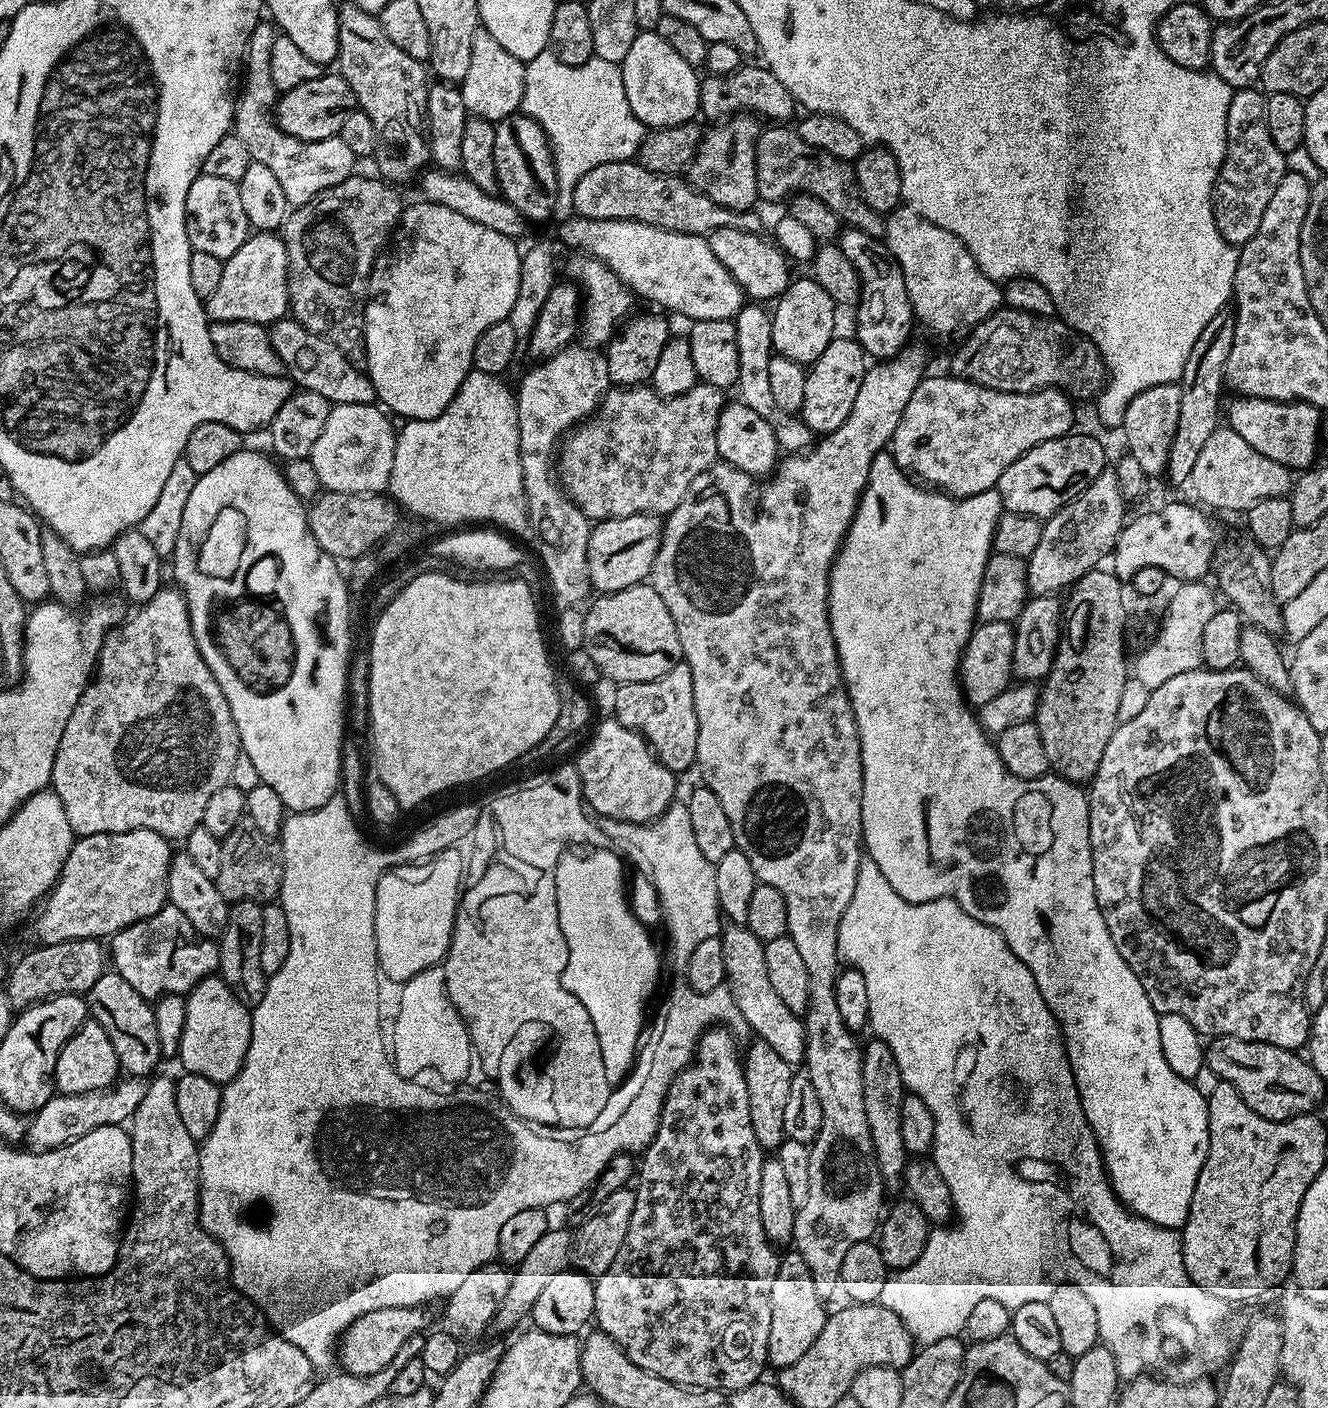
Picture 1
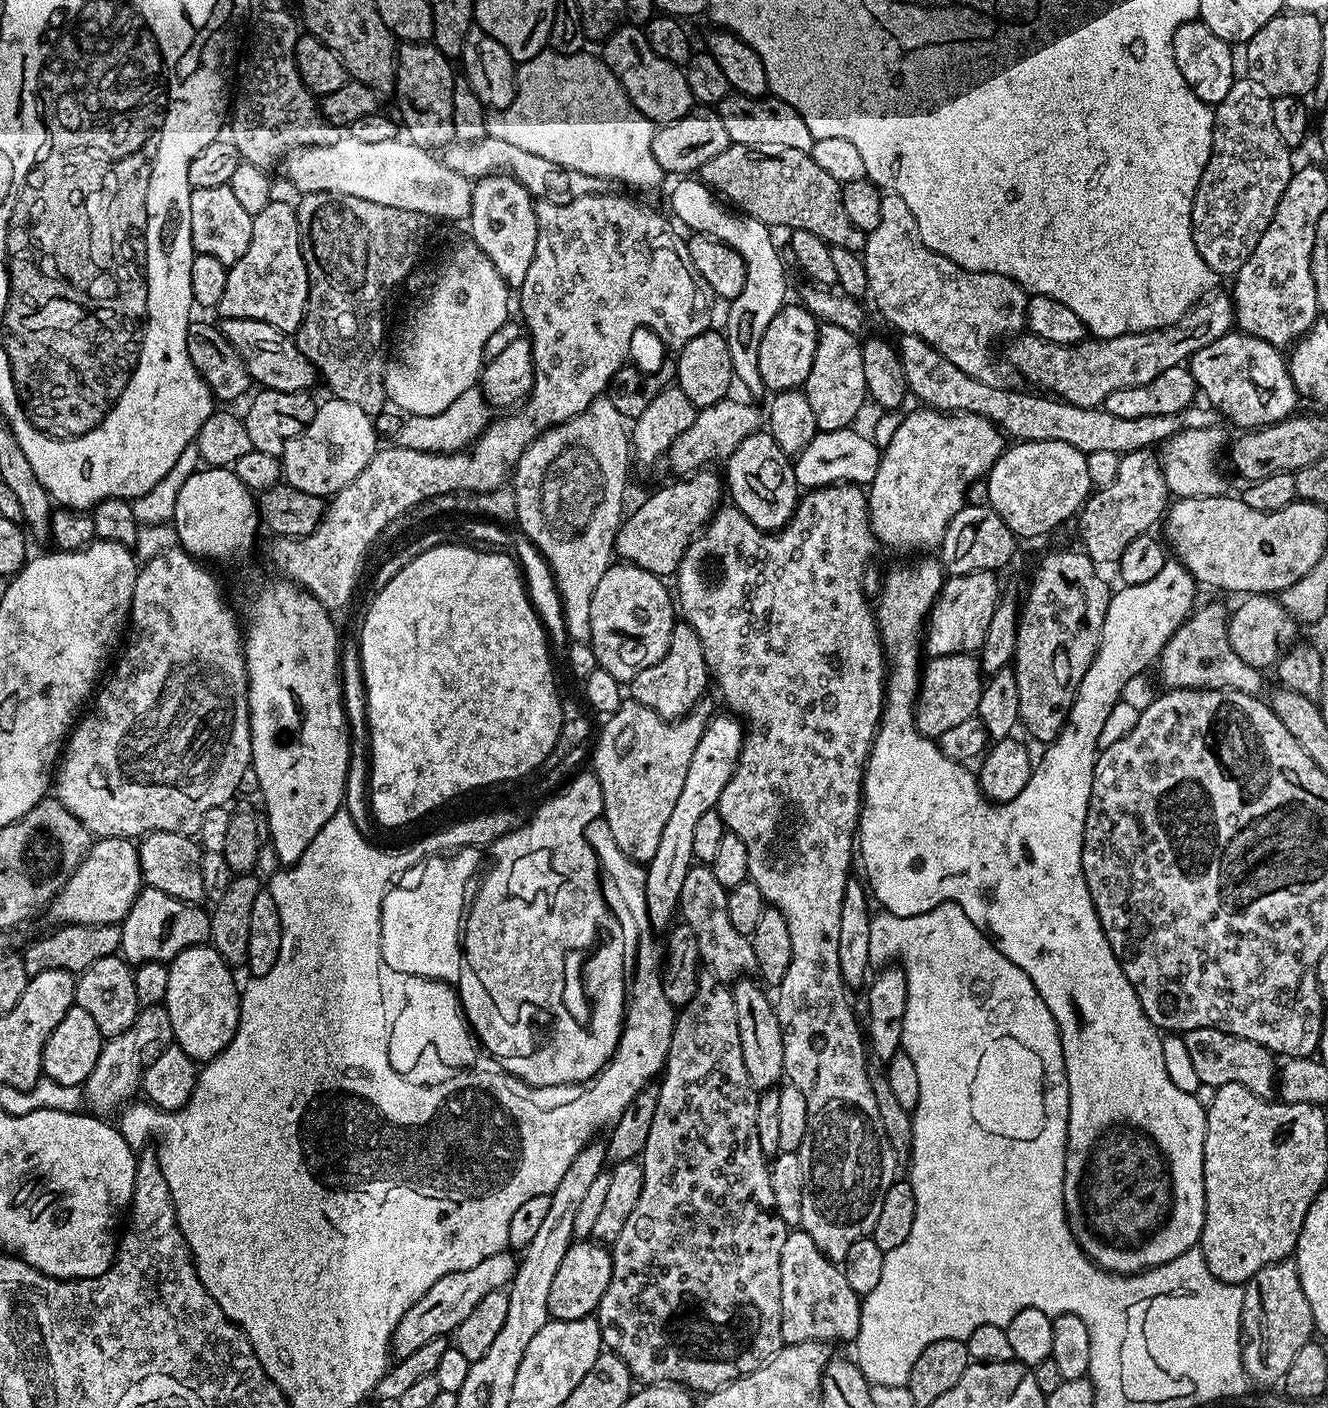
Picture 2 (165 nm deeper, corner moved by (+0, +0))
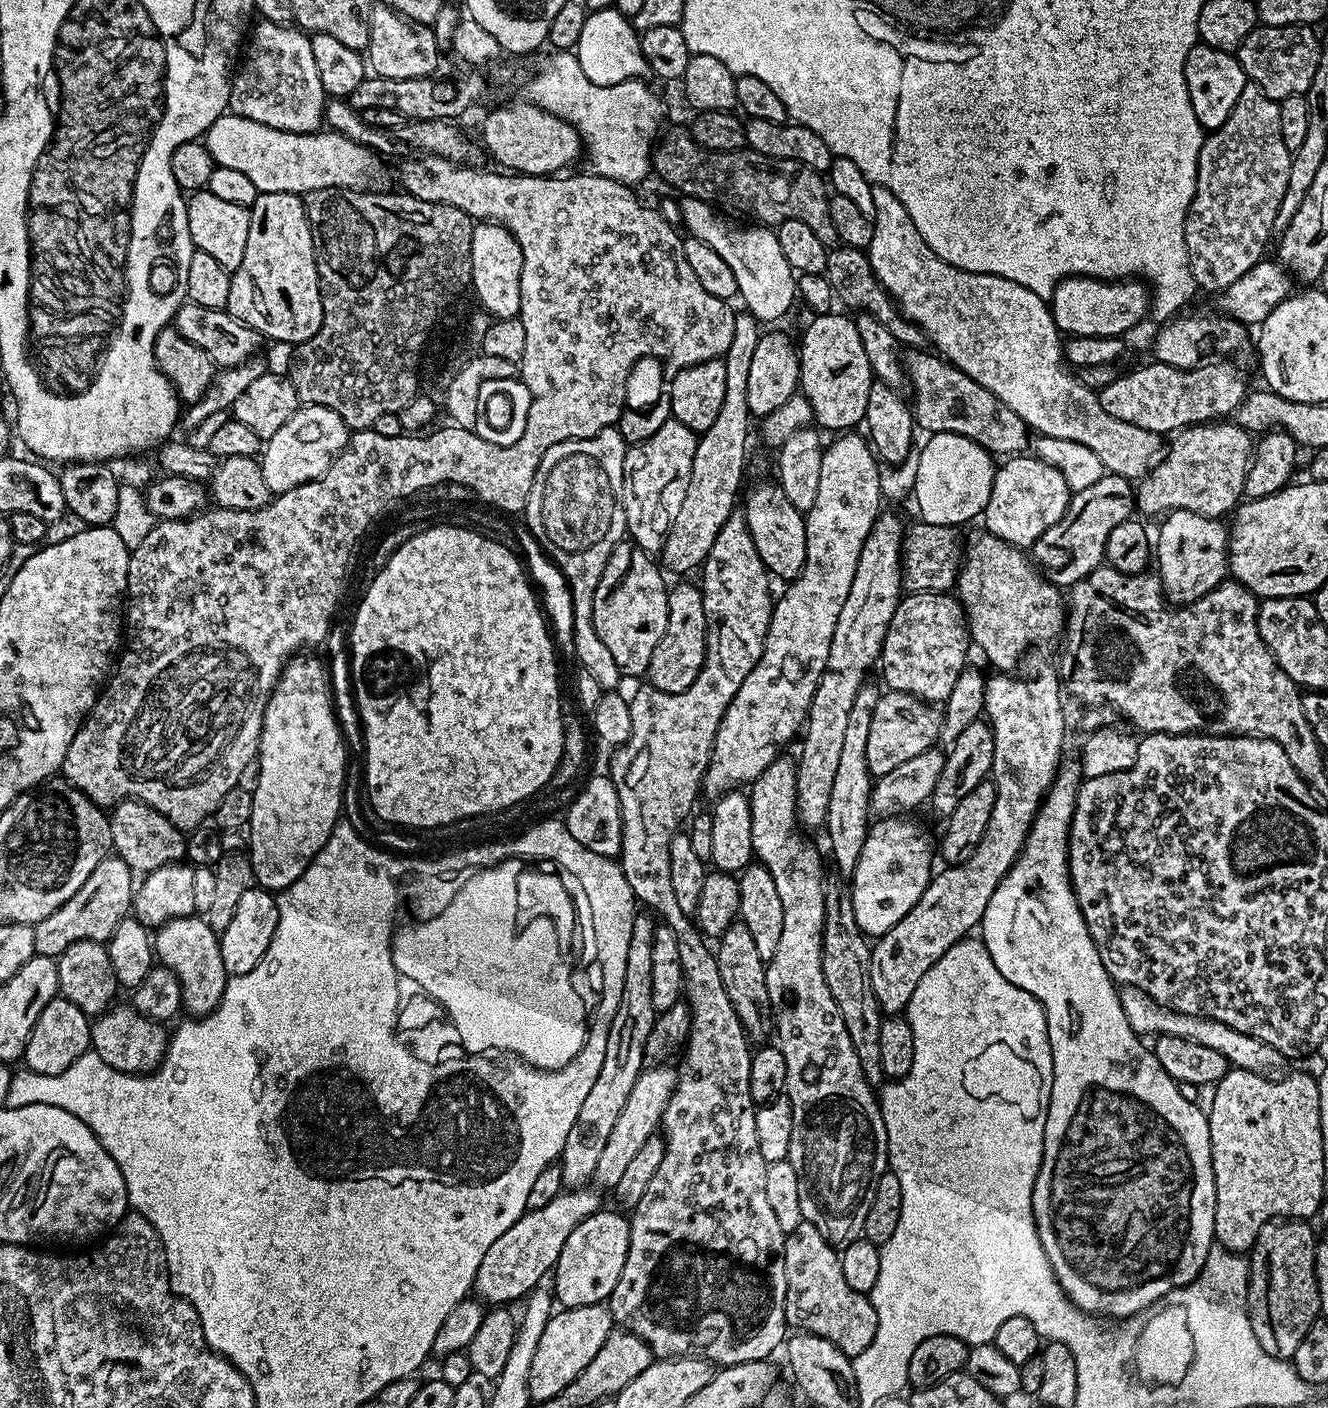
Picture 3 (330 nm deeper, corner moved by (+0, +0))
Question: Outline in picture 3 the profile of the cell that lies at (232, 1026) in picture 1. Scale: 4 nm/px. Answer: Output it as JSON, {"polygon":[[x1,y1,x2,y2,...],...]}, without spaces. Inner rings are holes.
{"polygon":[[193,914,160,925,154,932,154,956,163,967,174,970,182,990,182,1008,189,1017,209,1016,222,1002,229,975,222,966,219,935,207,919]]}

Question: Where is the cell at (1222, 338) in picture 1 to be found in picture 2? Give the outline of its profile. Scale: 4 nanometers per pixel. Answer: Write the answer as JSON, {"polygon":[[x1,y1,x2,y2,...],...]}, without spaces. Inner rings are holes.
{"polygon":[[1143,448,1121,456,1118,478,1110,486,1093,491,1084,501,1079,513,1079,547,1098,566,1115,565,1122,558,1123,551,1134,538,1146,535,1161,523,1170,504,1170,493,1155,451]]}

